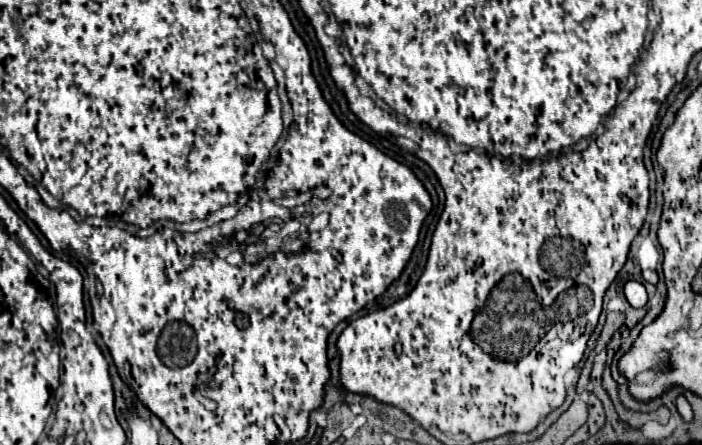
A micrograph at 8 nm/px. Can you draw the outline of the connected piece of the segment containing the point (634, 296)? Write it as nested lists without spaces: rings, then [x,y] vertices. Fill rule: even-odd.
[[[628,280],[628,282],[624,284],[624,296],[626,296],[626,300],[628,300],[632,306],[636,306],[636,308],[644,306],[646,300],[648,300],[646,288],[644,288],[640,282],[636,282],[636,280]]]

